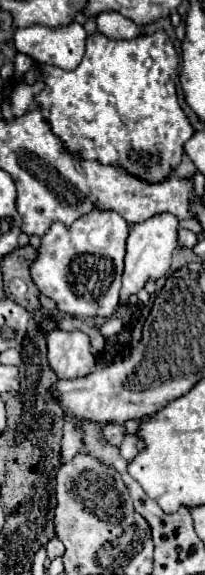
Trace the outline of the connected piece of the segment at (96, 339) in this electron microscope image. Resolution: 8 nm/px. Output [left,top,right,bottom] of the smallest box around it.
[58,323,104,351]

